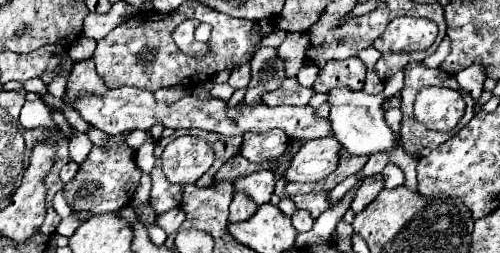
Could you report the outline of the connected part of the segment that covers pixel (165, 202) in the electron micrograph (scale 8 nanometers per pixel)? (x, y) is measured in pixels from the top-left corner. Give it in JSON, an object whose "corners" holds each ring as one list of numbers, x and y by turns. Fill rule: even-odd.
{"corners":[[180,129,176,131,180,132,158,140,158,142,156,142,156,150,154,150,154,154,156,154,156,166,154,166,154,170,152,170,150,204,152,204,152,208,154,208,158,214,168,212,168,210,180,206,180,202,182,202,182,184,172,184,172,182,168,182,166,176,162,174,162,160,160,160,160,154,162,154,162,150,164,150,164,146,177,136,182,135,181,131,188,131,190,135,198,136,201,139,204,139,204,134,206,134,206,140,208,140,208,144,212,144,212,148,214,148,214,138,218,138,218,136,214,136,214,132,204,132,199,129]]}

